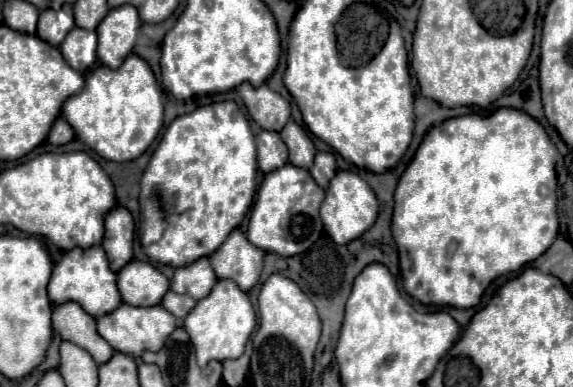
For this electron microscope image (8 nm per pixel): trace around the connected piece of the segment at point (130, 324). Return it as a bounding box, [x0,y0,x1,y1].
[97,302,177,358]

